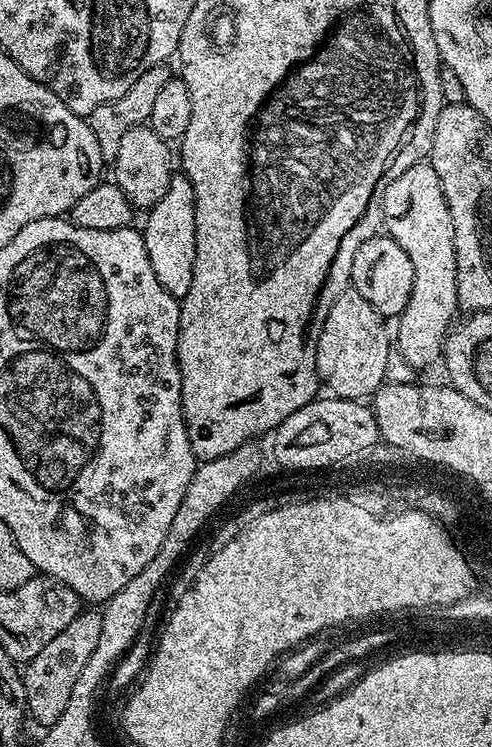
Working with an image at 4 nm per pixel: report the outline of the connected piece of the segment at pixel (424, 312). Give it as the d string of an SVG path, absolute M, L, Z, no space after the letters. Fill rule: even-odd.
M412 162L405 168L408 168L405 172L398 173L392 181L389 179L383 185L384 197L380 204L378 200L378 208L384 213L384 232L394 238L402 250L406 250L414 266L414 290L410 294L410 302L406 302L406 310L399 314L400 325L396 332L394 328L394 344L406 362L417 370L423 370L427 364L441 359L444 340L457 319L454 226L450 222L442 182L438 182L438 174L434 174L431 162Z

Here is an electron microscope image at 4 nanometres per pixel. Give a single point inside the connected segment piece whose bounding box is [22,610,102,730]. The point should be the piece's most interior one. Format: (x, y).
(49, 677)

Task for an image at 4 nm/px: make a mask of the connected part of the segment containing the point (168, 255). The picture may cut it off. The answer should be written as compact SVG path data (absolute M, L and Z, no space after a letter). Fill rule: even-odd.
M183 174L173 175L166 194L158 198L153 208L147 209L148 221L142 227L146 254L162 290L183 298L190 294L190 282L194 282L194 258L196 257L196 231L194 230L194 186Z

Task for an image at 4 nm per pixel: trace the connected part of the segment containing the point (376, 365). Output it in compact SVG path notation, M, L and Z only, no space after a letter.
M349 290L334 302L330 314L322 317L322 323L316 344L314 340L314 355L316 373L323 387L328 387L333 397L342 400L363 401L371 397L385 383L390 353L390 332L384 329L385 317L380 316L362 294Z

